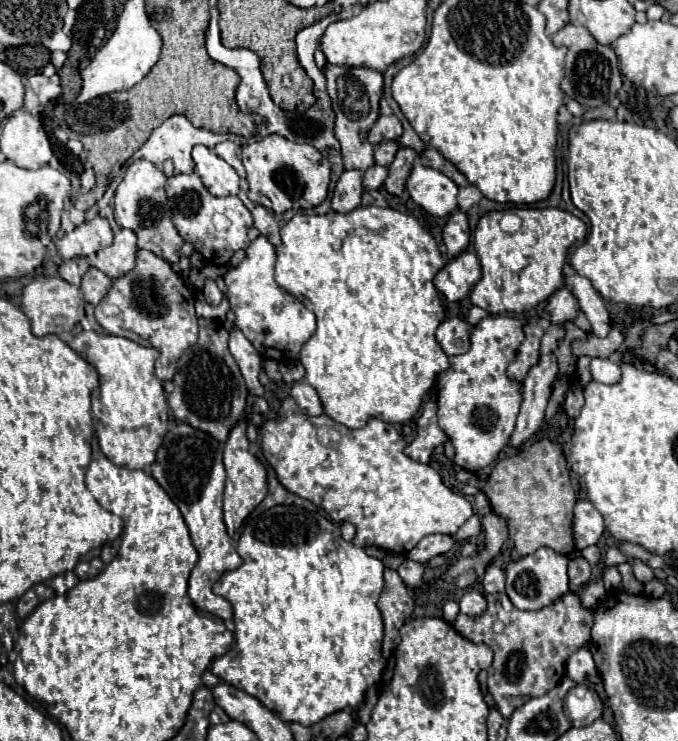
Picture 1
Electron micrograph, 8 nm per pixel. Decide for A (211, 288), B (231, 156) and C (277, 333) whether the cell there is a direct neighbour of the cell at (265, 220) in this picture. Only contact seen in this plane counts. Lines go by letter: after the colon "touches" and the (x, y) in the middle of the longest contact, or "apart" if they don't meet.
A: apart
B: apart
C: touches (268, 240)

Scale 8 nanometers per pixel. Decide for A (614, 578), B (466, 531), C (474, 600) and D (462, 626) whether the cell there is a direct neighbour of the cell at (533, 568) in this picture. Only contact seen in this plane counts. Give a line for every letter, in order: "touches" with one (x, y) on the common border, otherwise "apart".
A: apart
B: apart
C: apart
D: touches (532, 610)

